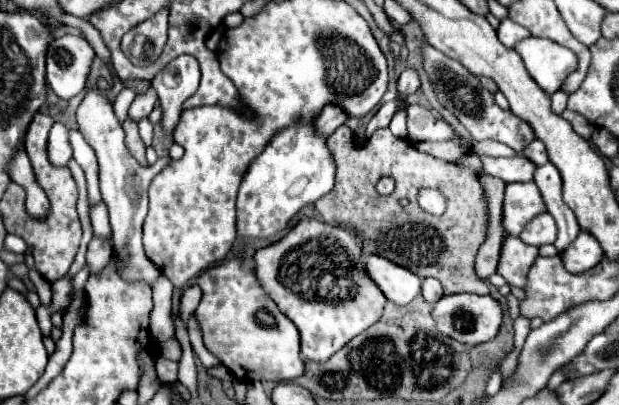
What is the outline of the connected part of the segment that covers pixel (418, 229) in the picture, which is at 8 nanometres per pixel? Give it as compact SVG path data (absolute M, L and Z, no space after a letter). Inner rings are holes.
M340 125L330 137L328 137L328 149L336 161L336 185L334 189L324 195L320 201L314 203L316 213L322 217L322 221L332 223L336 227L354 231L360 237L362 253L364 255L380 255L388 261L394 261L400 267L410 269L418 277L434 277L442 283L444 295L454 293L476 293L476 295L488 295L488 285L476 277L474 273L474 255L478 247L484 241L486 235L486 199L482 193L482 187L478 183L478 175L472 171L462 171L454 163L446 163L440 159L434 159L426 153L420 153L414 149L414 145L408 139L400 139L390 133L390 129L378 129L374 135L364 143L358 145L352 131L346 125ZM382 177L394 177L396 187L388 197L380 197L374 189L378 179ZM422 187L434 187L446 197L446 213L442 217L434 217L424 213L418 207L416 195ZM406 197L410 201L408 207L400 207L398 201Z

